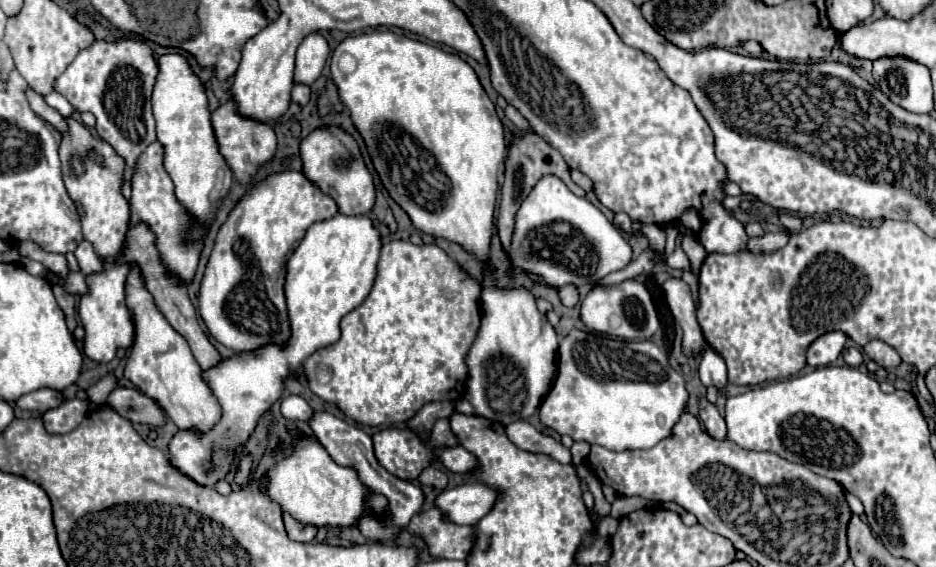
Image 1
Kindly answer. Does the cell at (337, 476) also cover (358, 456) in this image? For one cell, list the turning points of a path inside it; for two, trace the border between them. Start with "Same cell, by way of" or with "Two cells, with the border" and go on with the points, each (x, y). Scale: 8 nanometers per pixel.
Two cells, with the border (317, 439), (339, 465), (356, 469), (359, 479), (365, 484), (365, 487), (375, 491), (375, 493), (385, 495), (388, 499), (388, 504)

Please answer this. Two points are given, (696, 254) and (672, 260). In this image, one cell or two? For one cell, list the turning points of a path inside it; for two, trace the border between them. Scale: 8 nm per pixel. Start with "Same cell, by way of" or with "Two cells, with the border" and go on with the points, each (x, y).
Two cells, with the border (681, 233), (683, 235), (681, 247), (690, 261), (690, 271)

